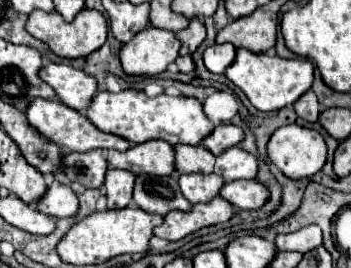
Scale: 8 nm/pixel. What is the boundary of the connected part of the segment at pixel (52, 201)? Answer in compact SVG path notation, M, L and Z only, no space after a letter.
M54 181L34 205L50 217L70 217L78 211L78 197L68 185Z

